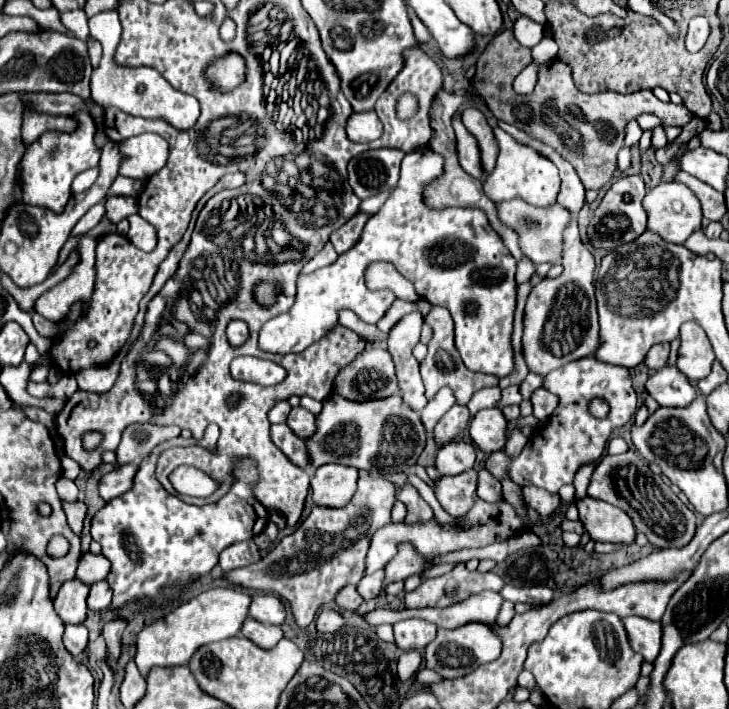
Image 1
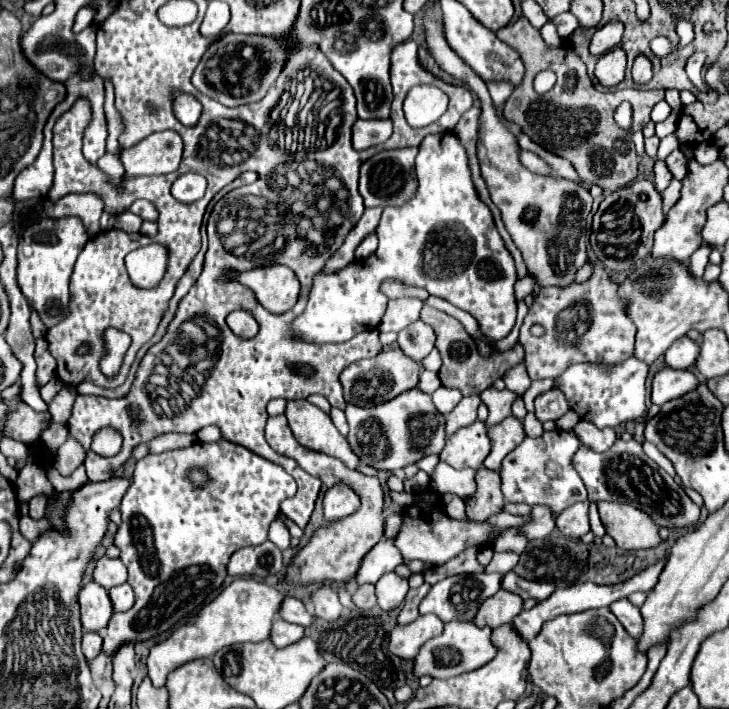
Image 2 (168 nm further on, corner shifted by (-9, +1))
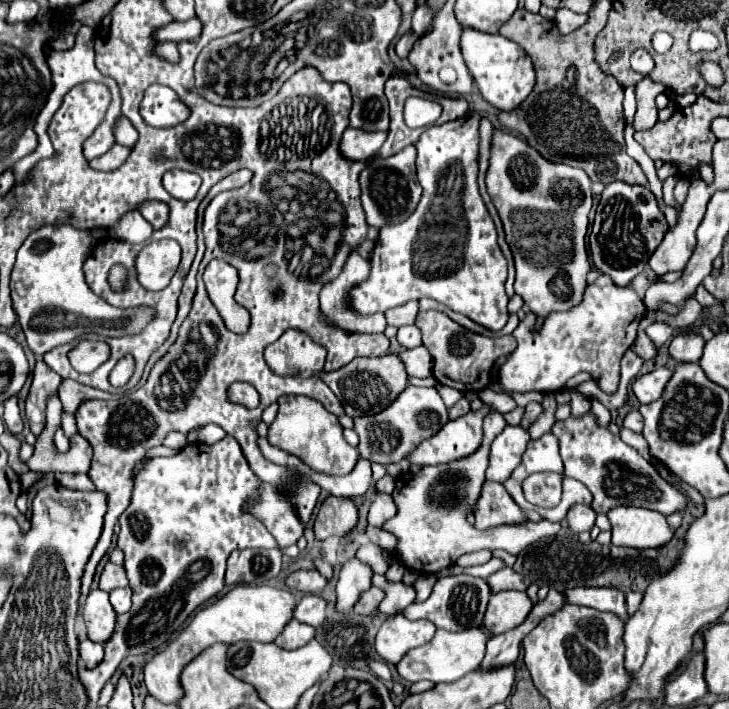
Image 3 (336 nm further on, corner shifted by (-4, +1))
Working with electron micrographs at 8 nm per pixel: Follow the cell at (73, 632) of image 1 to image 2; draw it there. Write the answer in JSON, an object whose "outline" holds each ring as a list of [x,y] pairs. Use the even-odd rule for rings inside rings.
{"outline":[[[84,632],[82,636],[82,652],[88,660],[92,660],[94,656],[98,656],[98,652],[102,650],[102,638],[96,632]]]}

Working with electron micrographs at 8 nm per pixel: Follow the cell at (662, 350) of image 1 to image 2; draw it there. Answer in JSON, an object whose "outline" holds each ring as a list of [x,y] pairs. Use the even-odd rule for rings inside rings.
{"outline":[[[688,336],[676,340],[664,354],[664,360],[670,368],[690,368],[700,352],[700,346]]]}

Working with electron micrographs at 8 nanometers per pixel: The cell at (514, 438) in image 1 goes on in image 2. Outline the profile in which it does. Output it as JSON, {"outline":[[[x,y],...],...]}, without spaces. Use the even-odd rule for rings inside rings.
{"outline":[[[528,412],[524,418],[524,432],[526,432],[526,436],[542,435],[542,424],[536,420],[536,416],[532,412]]]}

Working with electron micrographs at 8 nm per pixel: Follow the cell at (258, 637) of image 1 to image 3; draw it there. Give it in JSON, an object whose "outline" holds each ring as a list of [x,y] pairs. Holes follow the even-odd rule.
{"outline":[[[291,620],[291,624],[287,624],[285,632],[277,636],[275,644],[279,648],[285,648],[285,650],[295,650],[295,648],[301,648],[305,646],[307,642],[311,642],[315,638],[315,628],[309,626],[309,624],[303,624],[299,620]]]}

